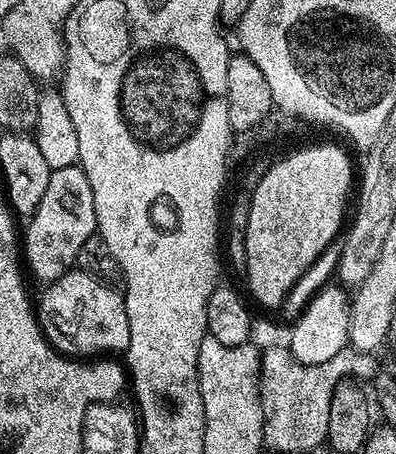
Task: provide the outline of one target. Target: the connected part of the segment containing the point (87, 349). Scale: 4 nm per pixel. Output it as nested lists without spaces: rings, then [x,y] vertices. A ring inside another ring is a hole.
[[[73,268],[58,276],[58,280],[47,283],[43,290],[44,295],[40,298],[40,306],[38,302],[40,331],[59,354],[84,360],[89,356],[116,356],[119,350],[120,353],[127,351],[130,344],[130,316],[126,316],[124,295],[119,289],[100,281],[85,270]]]

